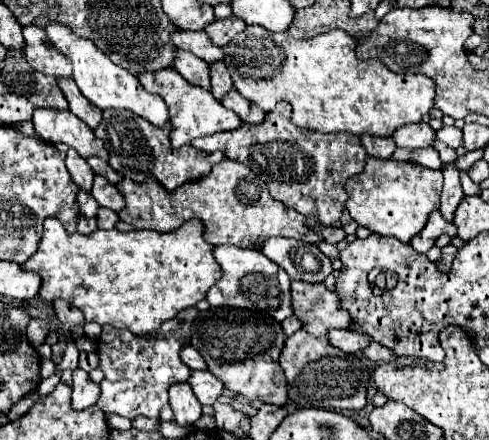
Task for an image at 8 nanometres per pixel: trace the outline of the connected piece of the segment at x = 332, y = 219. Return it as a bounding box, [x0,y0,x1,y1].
[193,103,367,225]

